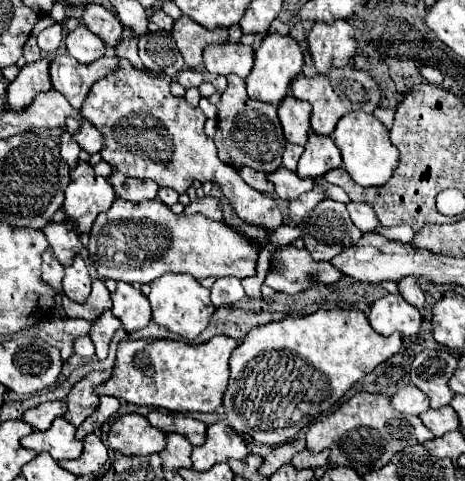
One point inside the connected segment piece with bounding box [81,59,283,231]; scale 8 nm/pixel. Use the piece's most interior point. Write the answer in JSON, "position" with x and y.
{"position":[147,133]}

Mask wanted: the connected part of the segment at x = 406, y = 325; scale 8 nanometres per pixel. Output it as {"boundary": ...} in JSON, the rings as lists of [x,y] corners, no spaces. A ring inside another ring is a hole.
{"boundary":[[[397,285],[385,297],[377,299],[371,305],[369,313],[371,327],[381,335],[391,335],[395,331],[405,337],[415,335],[421,327],[421,321],[423,321],[421,313],[401,297]]]}

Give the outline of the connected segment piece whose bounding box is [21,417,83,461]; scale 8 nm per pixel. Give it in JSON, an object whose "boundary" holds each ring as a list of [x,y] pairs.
{"boundary":[[[57,417],[47,431],[33,431],[31,435],[23,437],[21,445],[37,453],[47,451],[57,461],[77,459],[83,451],[83,443],[75,439],[75,427],[63,417]]]}

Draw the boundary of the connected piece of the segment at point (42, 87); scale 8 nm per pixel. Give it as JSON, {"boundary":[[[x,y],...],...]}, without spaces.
{"boundary":[[[39,59],[21,67],[17,79],[9,85],[7,109],[21,111],[21,107],[27,107],[31,103],[35,93],[51,89],[53,85],[51,85],[49,67],[51,67],[49,59]]]}

